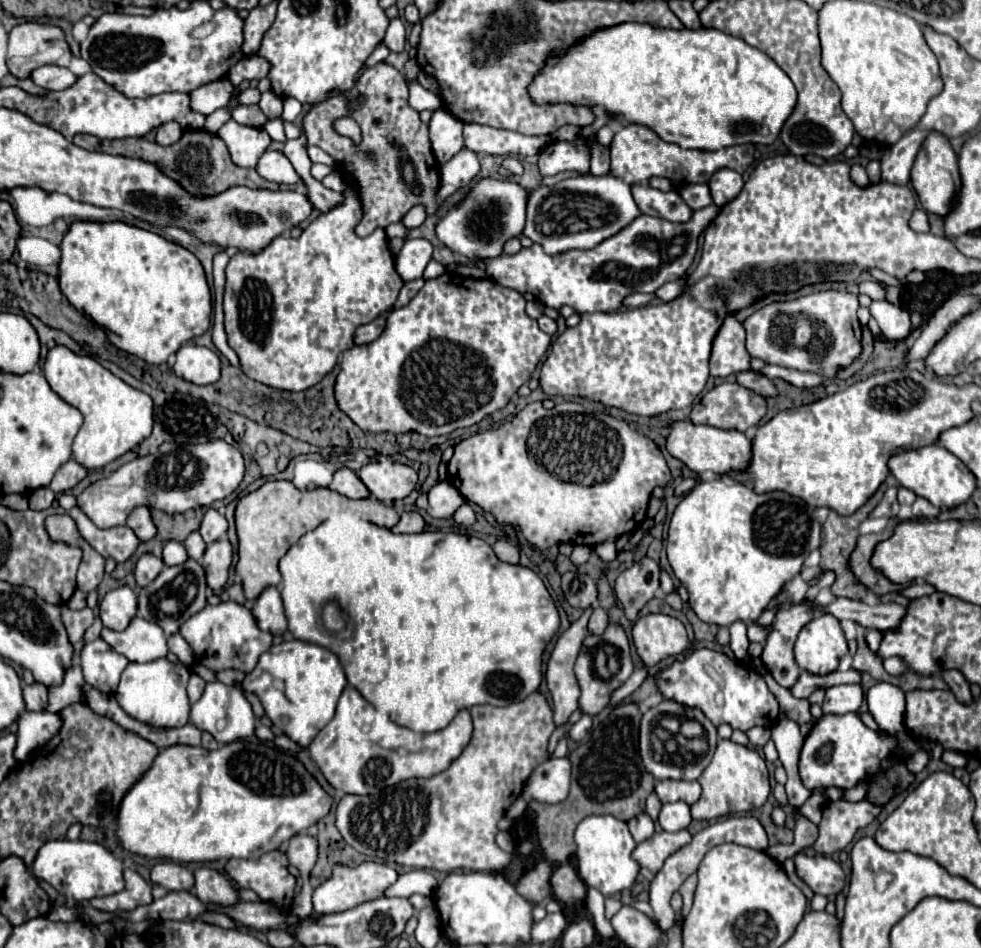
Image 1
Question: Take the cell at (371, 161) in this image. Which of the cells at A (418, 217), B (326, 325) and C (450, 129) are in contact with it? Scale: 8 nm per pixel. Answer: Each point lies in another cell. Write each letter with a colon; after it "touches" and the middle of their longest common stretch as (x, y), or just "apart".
A: touches (415, 205)
B: touches (361, 218)
C: touches (431, 146)

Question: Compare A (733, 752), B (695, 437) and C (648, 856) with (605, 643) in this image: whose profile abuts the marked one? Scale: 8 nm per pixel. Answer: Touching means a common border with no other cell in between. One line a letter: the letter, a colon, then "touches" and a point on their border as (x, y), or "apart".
A: apart
B: apart
C: apart

